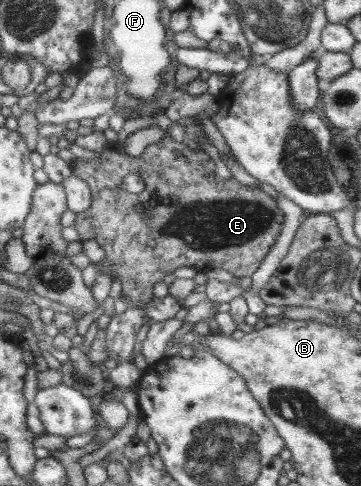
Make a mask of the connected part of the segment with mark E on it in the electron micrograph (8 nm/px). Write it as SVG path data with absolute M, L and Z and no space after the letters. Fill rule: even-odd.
M170 138L146 146L140 158L128 156L125 152L105 150L100 154L100 160L86 162L74 158L70 167L74 176L88 184L92 198L90 209L76 214L76 222L72 227L78 231L82 240L96 240L100 244L106 253L105 260L112 270L112 277L122 279L120 292L132 300L148 301L153 297L154 284L180 267L200 266L203 272L220 268L248 281L277 241L285 221L284 213L275 199L266 192L244 186L235 179L224 180L215 173L214 162L206 152L191 150L185 142ZM130 173L138 174L146 188L141 194L126 191L116 194L114 189L121 188L122 179ZM172 195L178 197L176 205L170 200ZM136 205L142 205L144 211L136 212Z

